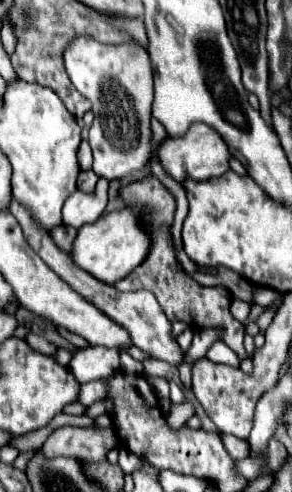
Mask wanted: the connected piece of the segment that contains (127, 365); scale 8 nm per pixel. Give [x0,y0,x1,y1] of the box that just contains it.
[121,354,143,376]

